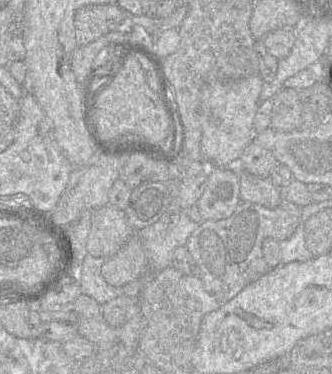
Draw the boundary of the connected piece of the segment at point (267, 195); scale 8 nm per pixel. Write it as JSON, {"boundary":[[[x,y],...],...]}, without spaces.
{"boundary":[[[242,170],[239,179],[241,201],[260,204],[270,209],[278,207],[282,202],[280,188],[268,177],[259,177]]]}

